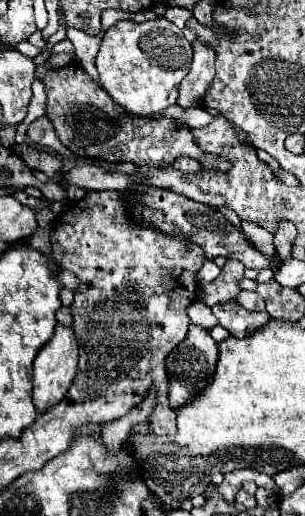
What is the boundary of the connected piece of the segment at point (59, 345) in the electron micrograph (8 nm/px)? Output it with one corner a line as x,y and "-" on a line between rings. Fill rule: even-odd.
56,325
54,337
40,349
34,361
34,405
40,413
54,407
64,399
64,393
68,393
68,387
76,375
78,365
78,341
72,331
72,327

